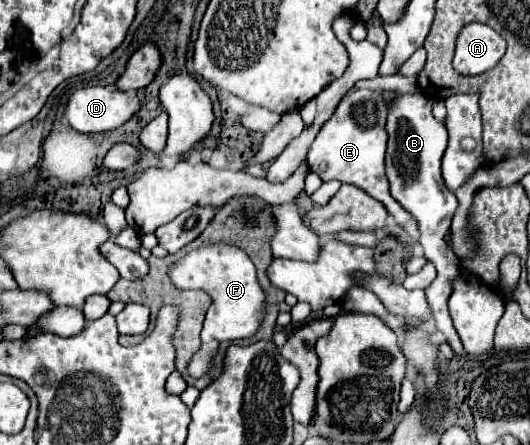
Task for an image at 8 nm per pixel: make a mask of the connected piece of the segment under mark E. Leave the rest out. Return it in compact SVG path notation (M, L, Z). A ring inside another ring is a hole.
M369 89L353 91L339 103L327 125L321 127L319 135L311 145L311 155L307 155L307 165L311 165L311 171L317 173L321 181L337 179L341 183L351 183L363 189L373 199L381 201L388 213L394 217L395 223L403 227L411 217L389 195L389 182L384 162L387 148L385 117L387 117L387 107L381 93Z

